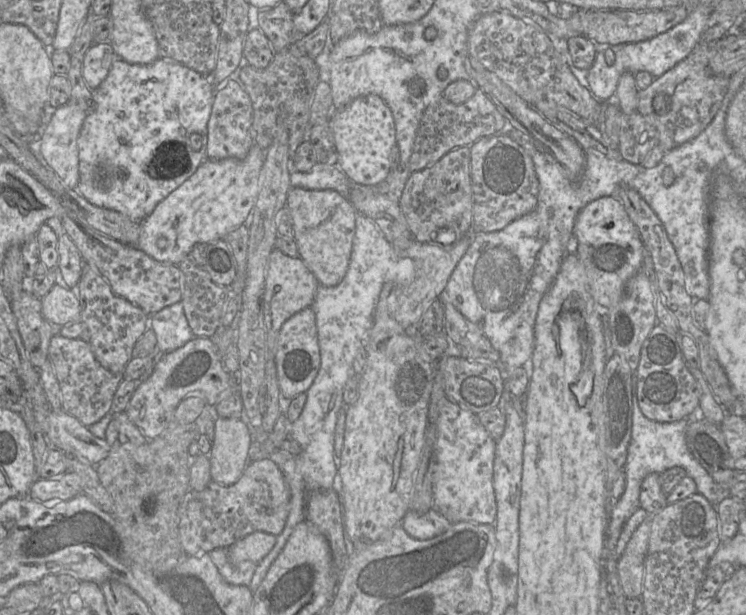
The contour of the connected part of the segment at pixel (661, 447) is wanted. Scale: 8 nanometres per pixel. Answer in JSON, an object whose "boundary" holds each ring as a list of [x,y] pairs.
{"boundary":[[[636,375],[631,377],[632,387],[632,431],[631,439],[627,449],[626,463],[623,468],[626,477],[626,487],[623,494],[614,501],[609,515],[607,515],[607,526],[605,540],[602,549],[602,574],[607,576],[607,561],[616,560],[615,549],[624,524],[630,516],[640,507],[639,495],[644,478],[650,473],[662,473],[675,466],[683,467],[686,476],[691,477],[697,486],[697,492],[702,494],[713,506],[717,505],[730,495],[730,491],[714,482],[711,475],[695,459],[689,451],[685,432],[688,426],[688,418],[673,422],[657,422],[648,419],[641,411],[637,398]]]}

